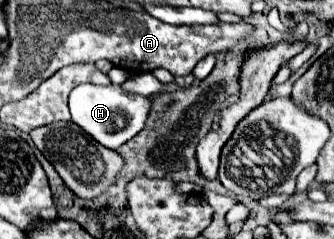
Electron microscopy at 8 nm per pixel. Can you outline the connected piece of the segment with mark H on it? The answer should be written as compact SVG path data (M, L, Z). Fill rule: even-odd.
M80 84L70 94L72 122L78 124L84 132L88 132L98 144L110 150L118 150L124 142L134 138L146 126L150 108L152 108L150 98L128 92L118 84L108 84L108 86Z

